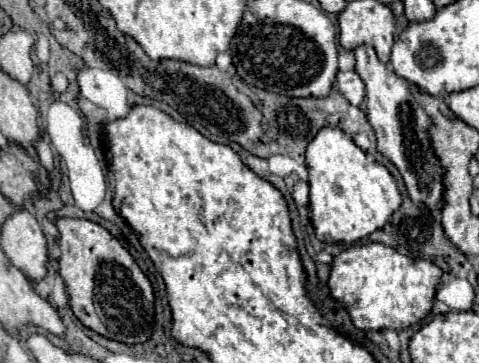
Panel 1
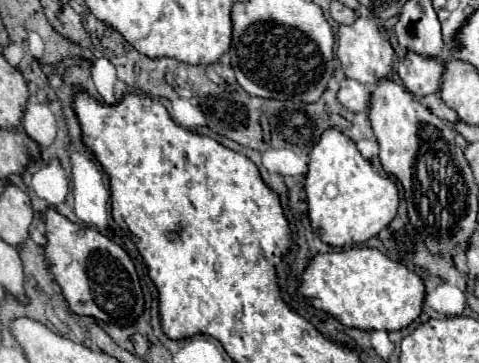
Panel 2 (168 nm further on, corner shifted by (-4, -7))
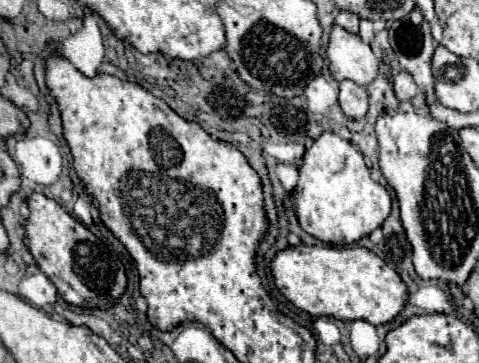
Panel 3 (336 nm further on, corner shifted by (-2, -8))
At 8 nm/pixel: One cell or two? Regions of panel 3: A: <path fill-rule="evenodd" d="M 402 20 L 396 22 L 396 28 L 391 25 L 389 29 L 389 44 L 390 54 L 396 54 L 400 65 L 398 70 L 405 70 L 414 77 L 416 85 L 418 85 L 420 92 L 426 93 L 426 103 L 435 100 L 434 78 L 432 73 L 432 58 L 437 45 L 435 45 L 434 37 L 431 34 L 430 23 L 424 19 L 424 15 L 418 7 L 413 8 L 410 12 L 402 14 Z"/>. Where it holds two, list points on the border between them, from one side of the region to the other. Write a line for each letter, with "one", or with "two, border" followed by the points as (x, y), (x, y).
A: one

